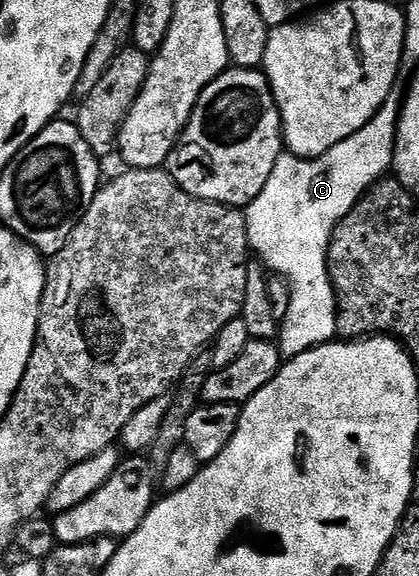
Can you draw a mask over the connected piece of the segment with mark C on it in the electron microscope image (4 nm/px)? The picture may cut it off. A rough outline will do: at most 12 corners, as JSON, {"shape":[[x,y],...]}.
{"shape":[[401,93],[311,158],[281,154],[244,212],[290,289],[281,357],[337,339],[332,230],[389,175]]}

